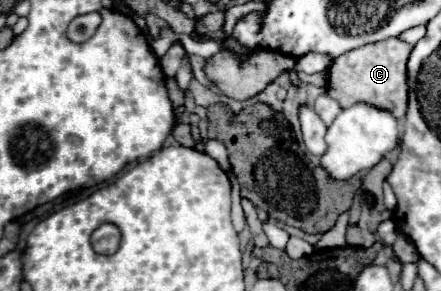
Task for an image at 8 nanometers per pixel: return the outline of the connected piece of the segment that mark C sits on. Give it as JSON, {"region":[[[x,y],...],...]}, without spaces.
{"region":[[[384,39],[358,49],[352,49],[332,61],[328,69],[328,95],[342,107],[366,103],[378,109],[388,109],[396,119],[402,119],[408,105],[408,87],[404,77],[404,65],[408,61],[412,45],[400,39]]]}

